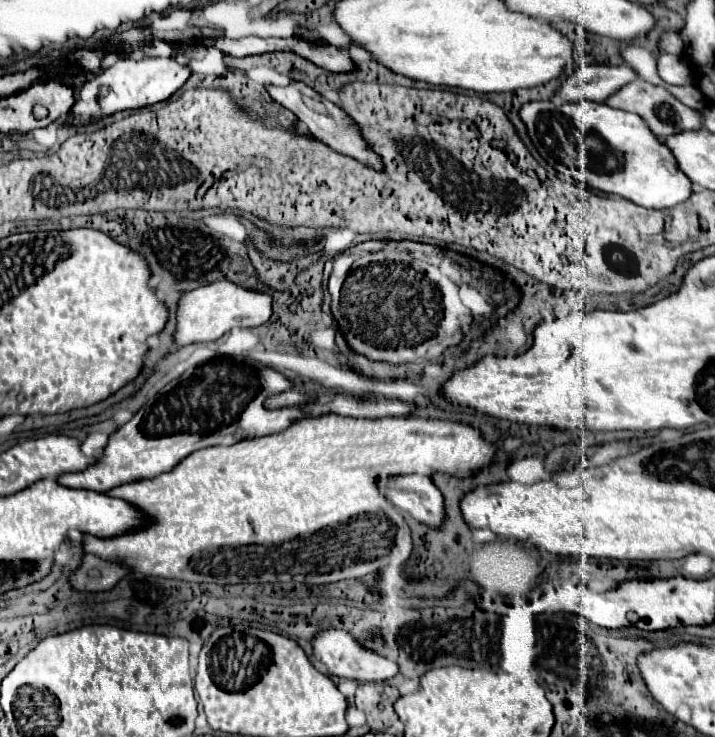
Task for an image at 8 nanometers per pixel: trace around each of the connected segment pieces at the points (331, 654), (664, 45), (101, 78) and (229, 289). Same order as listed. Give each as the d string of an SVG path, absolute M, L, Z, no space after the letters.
M335 628L323 630L311 640L311 644L313 644L313 658L321 660L335 676L343 676L343 678L351 678L351 680L359 680L359 682L383 682L383 680L397 676L395 662L381 658L379 654L375 654L371 650L361 648L361 644L345 630L335 630Z
M669 30L661 32L661 36L659 36L659 50L667 52L667 54L681 54L683 42L681 42L679 34L669 32Z
M121 58L111 68L101 72L99 76L89 78L81 88L81 100L73 104L71 114L63 124L67 126L89 126L105 116L113 116L123 110L145 108L157 102L167 100L175 90L179 90L185 80L189 78L189 68L177 64L175 58L145 58L145 60L131 60Z
M219 280L213 284L201 286L197 290L187 292L179 302L175 342L177 342L177 346L187 346L187 344L195 344L195 342L211 342L211 340L221 338L231 328L261 326L273 314L271 304L273 304L273 298L269 294L243 288L229 280Z

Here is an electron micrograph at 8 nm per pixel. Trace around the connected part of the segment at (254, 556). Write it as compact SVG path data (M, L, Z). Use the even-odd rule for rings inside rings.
M339 414L303 418L279 434L241 440L233 446L197 450L181 460L171 472L109 490L109 496L139 506L151 518L151 526L107 540L85 536L85 552L105 560L131 564L133 570L141 574L189 582L329 584L361 578L381 570L395 558L403 558L405 562L413 550L407 522L379 492L379 482L383 478L399 474L425 474L431 478L437 472L453 478L469 478L473 476L473 470L491 466L495 452L497 448L487 442L477 428L465 422L417 416L367 420Z

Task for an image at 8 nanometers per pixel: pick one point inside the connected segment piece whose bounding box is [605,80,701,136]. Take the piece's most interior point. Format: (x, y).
(664, 114)

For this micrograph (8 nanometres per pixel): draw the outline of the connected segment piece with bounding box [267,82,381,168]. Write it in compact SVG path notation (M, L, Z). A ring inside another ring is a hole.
M293 82L289 86L267 86L269 94L273 96L273 100L277 100L281 106L289 108L299 122L319 140L323 140L325 144L329 144L333 150L357 158L363 164L369 164L371 168L381 168L381 158L367 146L367 142L361 138L361 134L355 128L355 122L341 110L337 108L337 104L333 104L331 100L323 98L321 94L317 94L315 90L311 90L309 86L301 84L301 82Z

